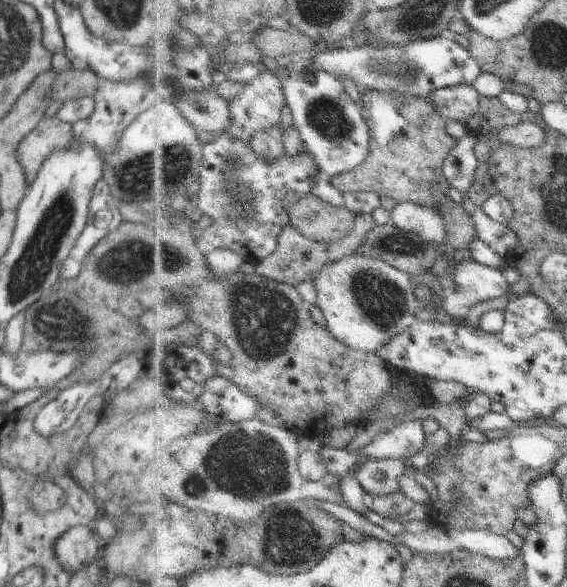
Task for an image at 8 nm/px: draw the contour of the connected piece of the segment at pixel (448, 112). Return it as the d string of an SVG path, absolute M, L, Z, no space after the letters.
M466 83L436 90L428 100L445 117L469 126L472 118L480 112L482 96L475 84Z

